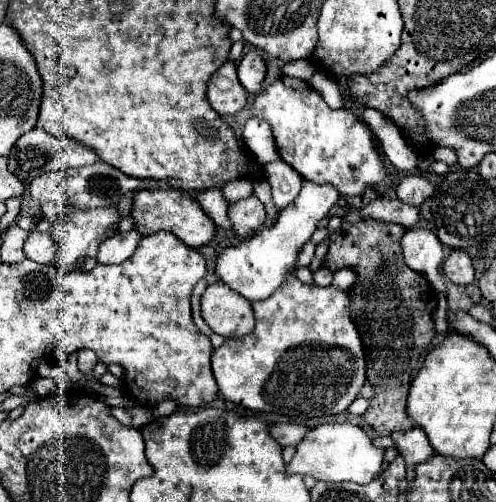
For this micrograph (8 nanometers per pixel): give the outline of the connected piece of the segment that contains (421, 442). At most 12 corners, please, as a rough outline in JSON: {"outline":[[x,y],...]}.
{"outline":[[425,431],[391,435],[407,471],[435,455]]}

